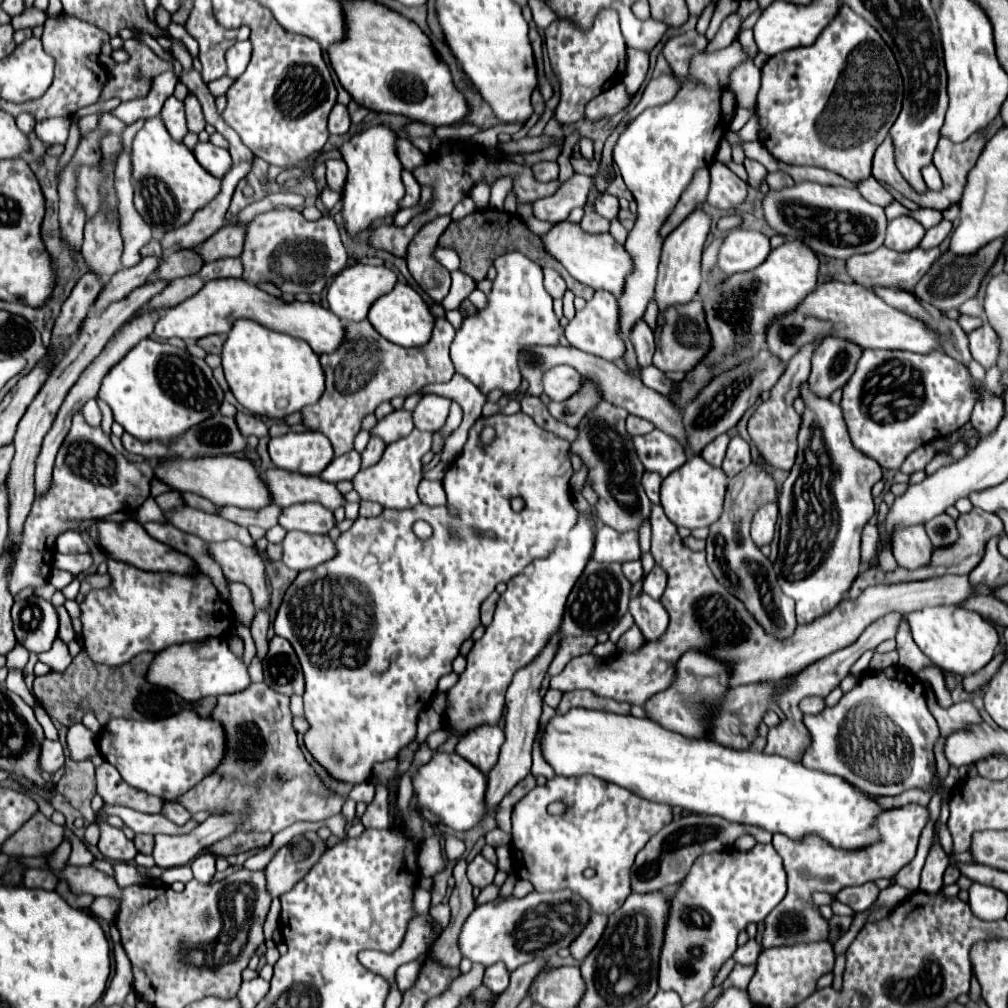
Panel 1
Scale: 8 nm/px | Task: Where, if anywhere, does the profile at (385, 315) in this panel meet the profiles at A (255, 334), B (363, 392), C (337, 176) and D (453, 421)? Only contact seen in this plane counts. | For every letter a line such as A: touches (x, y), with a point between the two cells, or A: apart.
A: apart
B: touches (397, 343)
C: apart
D: apart

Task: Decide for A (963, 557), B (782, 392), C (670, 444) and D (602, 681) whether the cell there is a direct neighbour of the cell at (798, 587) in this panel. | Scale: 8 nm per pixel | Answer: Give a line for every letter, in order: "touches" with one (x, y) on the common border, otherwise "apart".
A: touches (853, 581)
B: touches (797, 443)
C: apart
D: touches (824, 614)

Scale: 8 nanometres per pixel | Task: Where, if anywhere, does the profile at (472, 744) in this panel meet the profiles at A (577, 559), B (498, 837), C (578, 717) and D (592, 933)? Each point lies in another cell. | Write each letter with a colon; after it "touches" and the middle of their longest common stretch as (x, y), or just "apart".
A: touches (476, 727)
B: apart
C: apart
D: apart

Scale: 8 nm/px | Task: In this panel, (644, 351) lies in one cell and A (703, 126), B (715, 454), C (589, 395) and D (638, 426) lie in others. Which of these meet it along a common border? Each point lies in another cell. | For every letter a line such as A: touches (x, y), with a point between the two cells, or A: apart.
A: touches (632, 342)
B: apart
C: apart
D: apart

